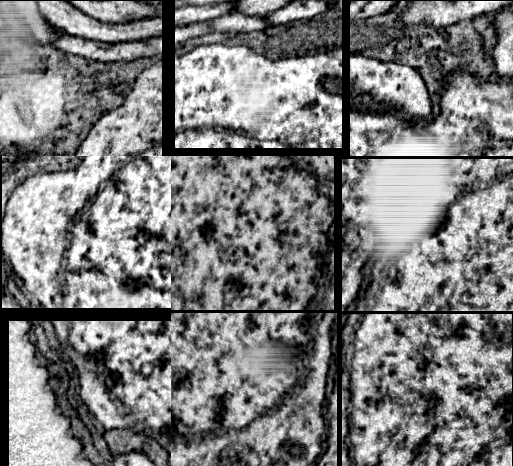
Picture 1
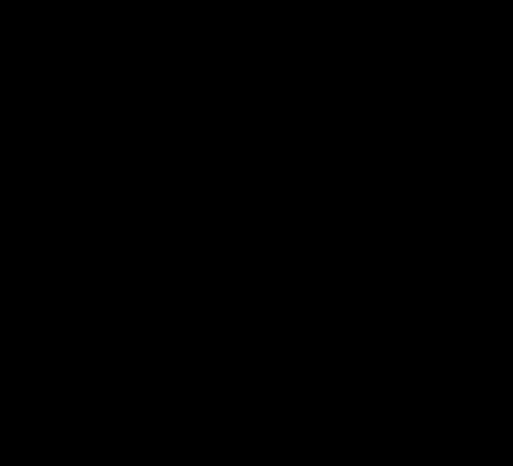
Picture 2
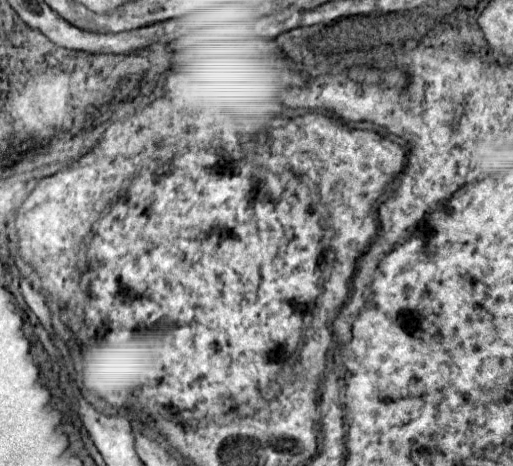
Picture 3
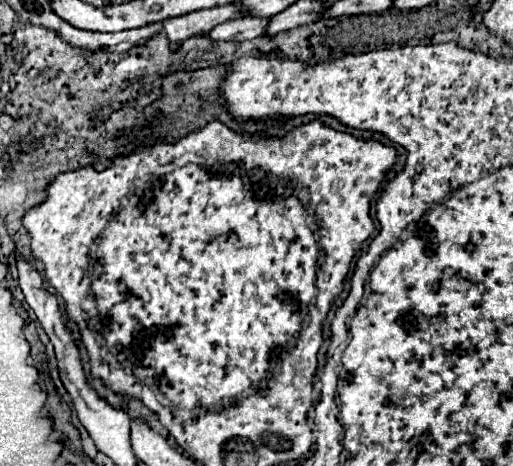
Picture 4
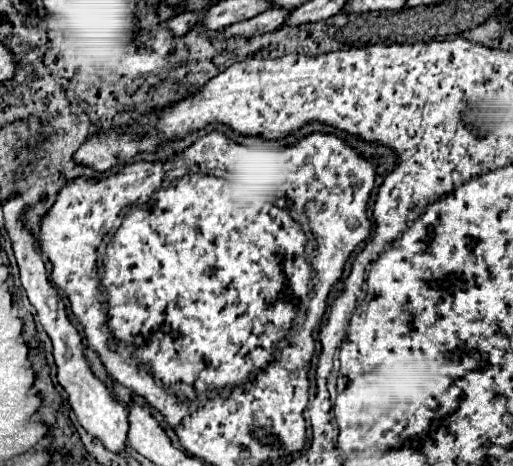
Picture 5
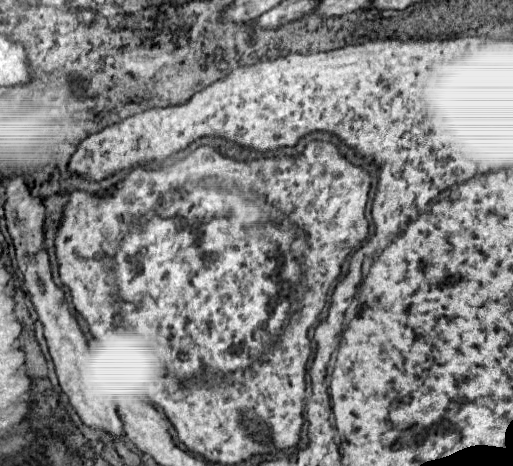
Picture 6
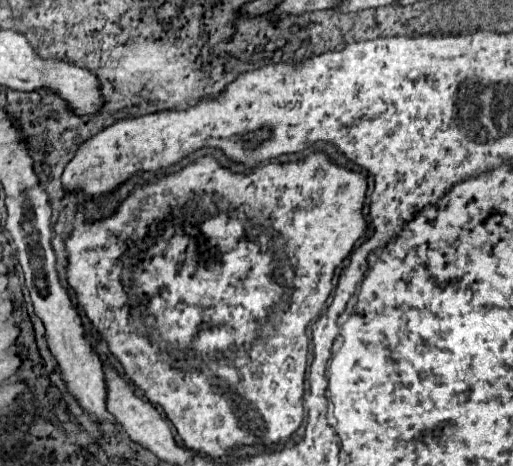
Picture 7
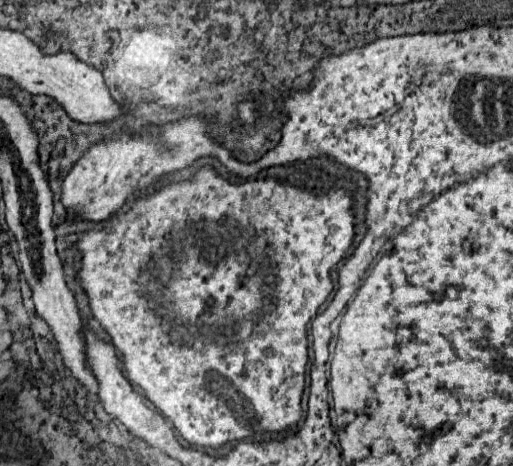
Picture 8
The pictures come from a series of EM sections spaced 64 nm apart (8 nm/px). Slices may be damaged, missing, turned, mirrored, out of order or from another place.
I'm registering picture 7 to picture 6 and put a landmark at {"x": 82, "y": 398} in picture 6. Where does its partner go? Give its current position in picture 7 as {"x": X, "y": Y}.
{"x": 82, "y": 398}

